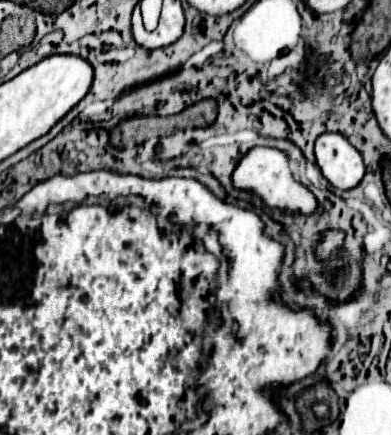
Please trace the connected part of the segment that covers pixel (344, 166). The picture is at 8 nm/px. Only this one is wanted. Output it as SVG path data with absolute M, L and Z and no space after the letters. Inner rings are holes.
M323 133L315 141L315 157L323 177L337 189L351 189L363 177L363 158L340 133Z

